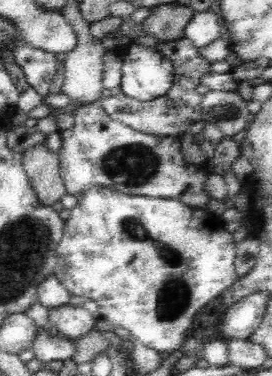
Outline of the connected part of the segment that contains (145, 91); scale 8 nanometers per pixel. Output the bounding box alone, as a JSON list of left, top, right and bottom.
[120,40,175,101]

